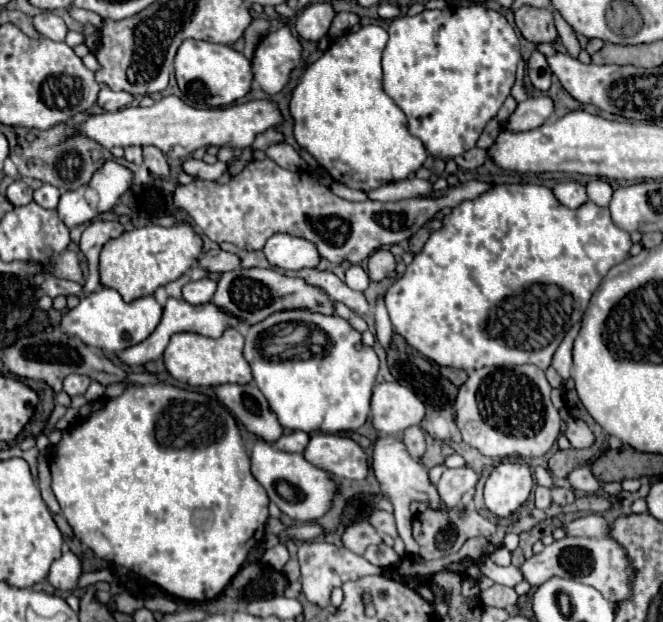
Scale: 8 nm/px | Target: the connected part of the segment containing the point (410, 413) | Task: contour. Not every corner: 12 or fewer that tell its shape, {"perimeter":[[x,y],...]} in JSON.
{"perimeter":[[376,382],[370,408],[380,434],[424,418],[420,398],[398,382]]}

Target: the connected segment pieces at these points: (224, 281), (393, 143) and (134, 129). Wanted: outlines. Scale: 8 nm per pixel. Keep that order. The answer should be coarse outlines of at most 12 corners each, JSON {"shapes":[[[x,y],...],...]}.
{"shapes":[[[264,268],[220,274],[212,298],[246,326],[282,310],[334,316],[302,278]],[[388,32],[338,38],[292,94],[294,134],[370,192],[426,160],[382,90]],[[178,96],[90,116],[104,148],[156,146],[186,158],[202,146],[244,150],[282,124],[252,100],[192,108]]]}

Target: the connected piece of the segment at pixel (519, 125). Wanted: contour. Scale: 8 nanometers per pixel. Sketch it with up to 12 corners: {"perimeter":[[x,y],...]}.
{"perimeter":[[550,96],[528,98],[506,122],[514,132],[542,126],[554,114]]}

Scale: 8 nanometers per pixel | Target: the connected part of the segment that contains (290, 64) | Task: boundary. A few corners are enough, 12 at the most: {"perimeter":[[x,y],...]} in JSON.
{"perimeter":[[290,26],[260,40],[254,82],[278,94],[300,64],[302,46]]}

